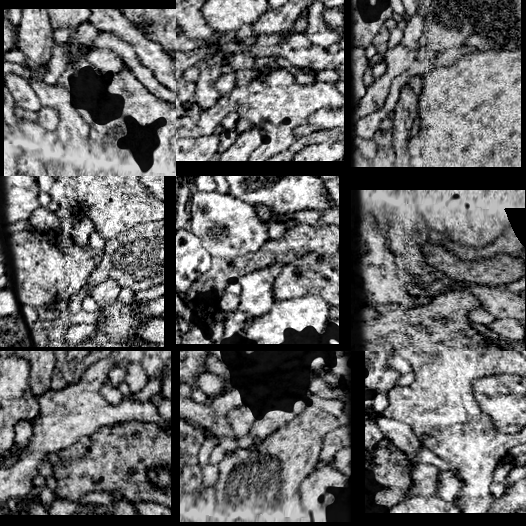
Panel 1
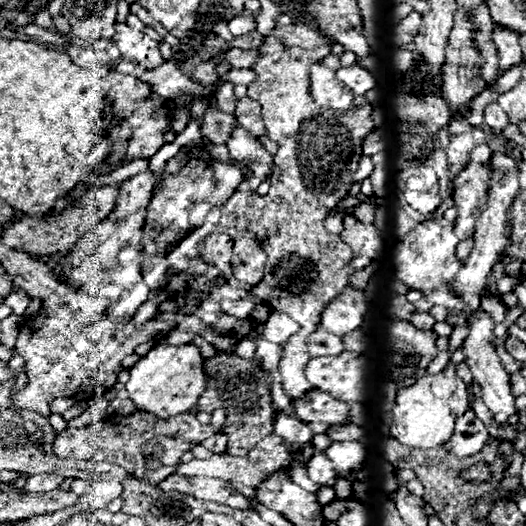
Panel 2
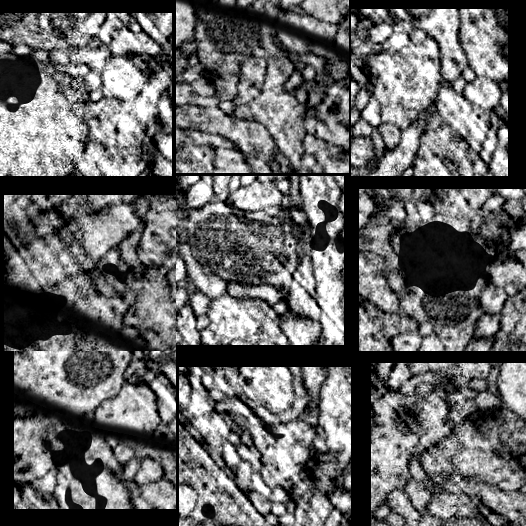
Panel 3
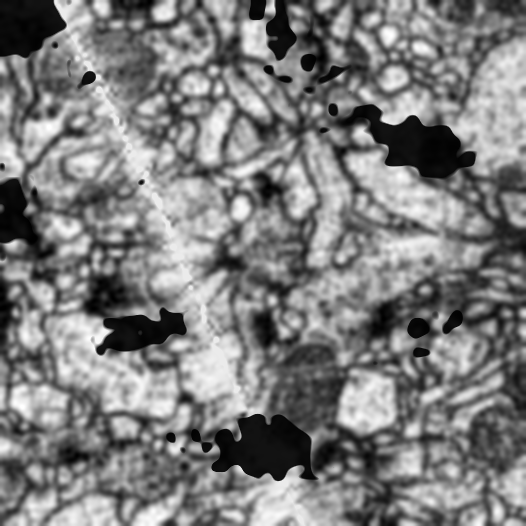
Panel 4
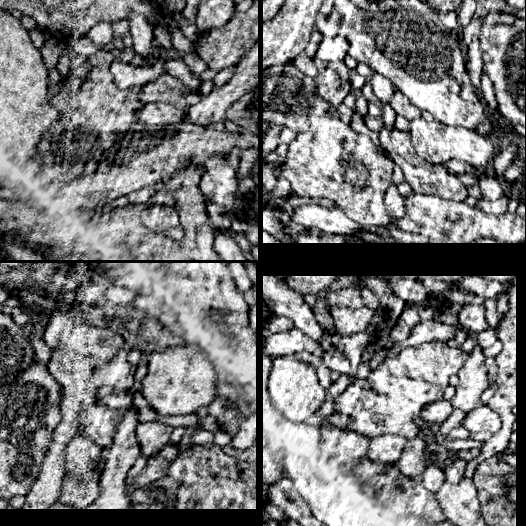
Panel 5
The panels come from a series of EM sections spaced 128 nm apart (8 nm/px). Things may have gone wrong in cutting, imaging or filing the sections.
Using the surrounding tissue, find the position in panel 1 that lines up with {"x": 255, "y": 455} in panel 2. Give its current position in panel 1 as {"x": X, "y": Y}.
{"x": 293, "y": 88}

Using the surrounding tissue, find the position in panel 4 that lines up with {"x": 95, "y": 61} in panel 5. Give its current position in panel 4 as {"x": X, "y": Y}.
{"x": 422, "y": 74}

